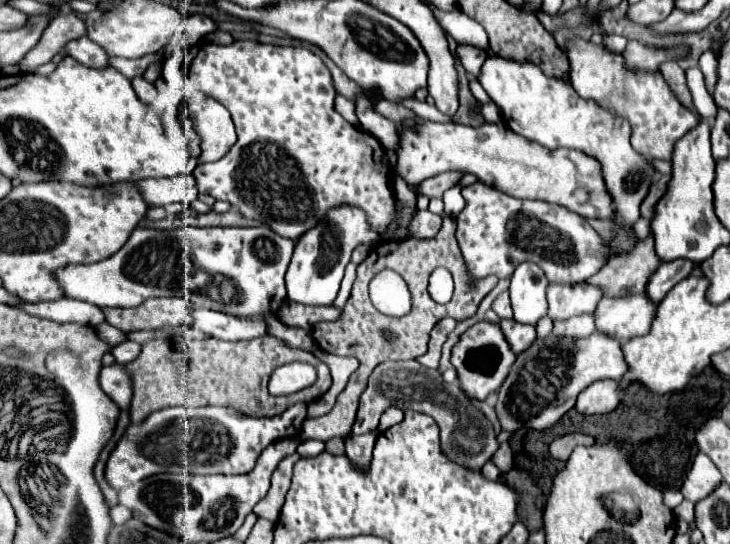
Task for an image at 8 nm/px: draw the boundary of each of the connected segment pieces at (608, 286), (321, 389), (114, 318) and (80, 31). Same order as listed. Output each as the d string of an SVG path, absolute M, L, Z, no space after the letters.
M651 237L637 243L633 251L611 257L607 265L587 279L589 285L601 287L603 297L621 297L621 295L639 295L645 289L647 277L659 265L659 257L655 257Z
M173 337L171 339L151 339L147 343L143 343L143 351L141 355L125 365L125 371L131 377L133 383L133 401L131 401L131 423L141 423L147 415L151 415L153 411L171 407L171 405L187 405L187 407L205 407L205 405L223 405L223 407L233 407L239 409L245 415L253 415L253 417L273 417L283 413L287 407L293 405L293 395L285 395L285 397L273 397L267 391L267 383L271 373L277 369L277 365L287 365L293 361L303 361L303 363L311 363L317 369L317 381L295 393L295 403L303 401L309 403L315 397L321 397L329 387L331 387L331 375L329 369L325 369L325 363L321 363L319 359L315 359L311 353L301 351L301 349L289 349L283 343L279 343L279 339L275 337L257 337L251 341L219 341L219 339L189 339L189 337Z
M157 297L147 299L139 307L131 309L103 309L107 323L117 329L139 331L139 329L159 329L165 325L191 325L191 307L183 299Z
M73 13L69 15L59 15L55 17L47 29L41 35L41 41L19 61L21 73L31 73L39 65L51 61L69 41L85 35L85 25L83 19L75 17Z

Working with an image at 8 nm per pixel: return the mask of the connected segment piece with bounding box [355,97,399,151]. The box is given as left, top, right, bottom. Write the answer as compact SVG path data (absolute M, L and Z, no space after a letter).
M359 97L359 101L355 101L355 105L357 105L357 117L359 117L363 129L367 133L371 133L375 139L379 139L379 143L385 149L397 151L399 149L399 127L397 127L397 123L385 119L377 111L373 111L367 97Z

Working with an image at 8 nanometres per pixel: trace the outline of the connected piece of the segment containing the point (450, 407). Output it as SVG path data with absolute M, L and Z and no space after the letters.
M443 317L439 321L439 325L435 325L435 329L431 331L431 341L429 341L427 353L417 359L421 365L417 361L395 361L395 363L391 361L391 363L381 363L375 367L375 371L369 377L367 389L361 395L353 433L363 435L363 433L379 431L377 429L379 417L393 403L401 409L411 407L415 411L423 411L423 413L431 415L437 421L437 425L441 429L441 449L447 457L451 457L453 463L457 463L469 471L477 471L485 465L485 461L491 459L491 455L497 451L499 445L497 445L495 431L493 431L491 423L487 421L487 417L463 395L463 391L459 389L457 383L451 383L451 385L445 383L441 373L435 371L439 365L443 341L447 339L447 333L453 331L453 327L455 327L455 321L451 317Z

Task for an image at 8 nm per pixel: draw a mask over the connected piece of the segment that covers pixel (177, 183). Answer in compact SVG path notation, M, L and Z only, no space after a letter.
M177 175L163 179L143 179L133 183L143 195L149 207L161 207L169 203L193 203L197 199L197 185L193 175Z

